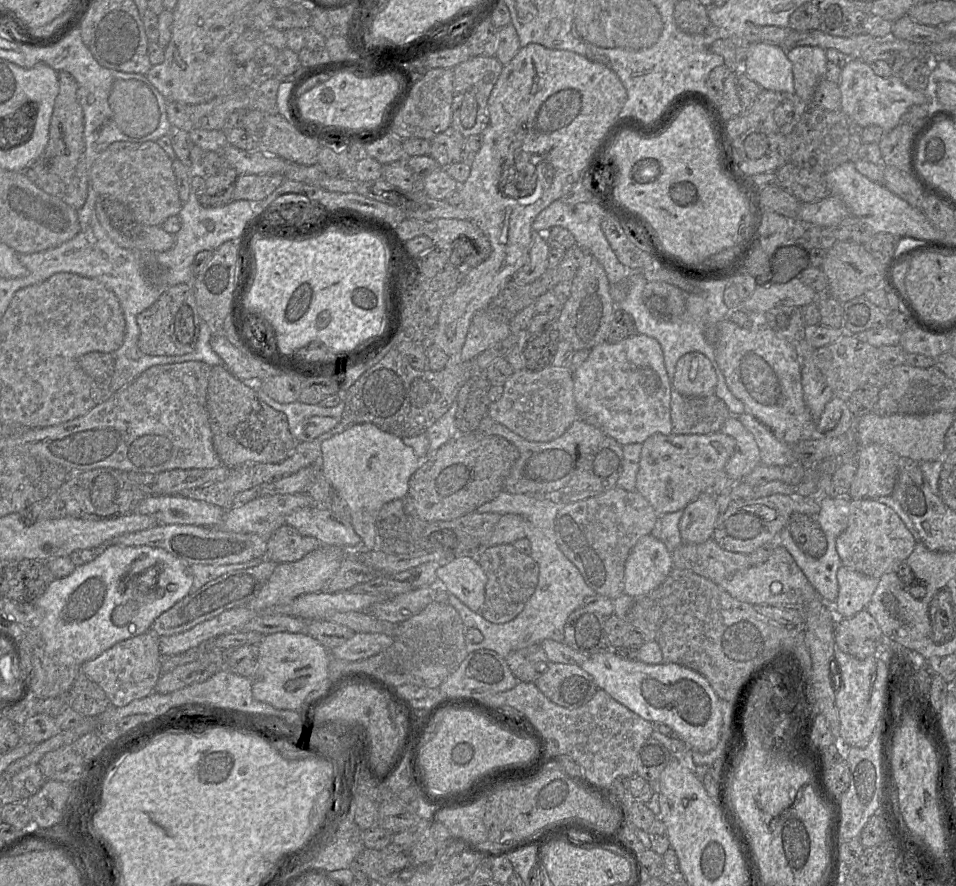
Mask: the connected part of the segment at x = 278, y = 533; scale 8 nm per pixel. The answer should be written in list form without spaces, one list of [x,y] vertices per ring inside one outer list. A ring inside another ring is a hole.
[[[287,524],[278,528],[267,539],[266,559],[278,564],[298,561],[322,545],[315,537],[302,535]]]

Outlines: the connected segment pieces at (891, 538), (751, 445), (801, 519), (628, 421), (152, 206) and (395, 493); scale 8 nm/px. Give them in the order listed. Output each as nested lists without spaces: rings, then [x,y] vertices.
[[[873,499],[851,500],[848,526],[837,538],[836,548],[842,560],[843,566],[861,572],[867,576],[880,578],[889,572],[896,572],[904,575],[908,567],[904,563],[914,551],[917,541],[908,530],[899,515],[886,504]]]
[[[733,415],[724,422],[719,432],[732,437],[736,442],[735,451],[725,466],[725,472],[731,480],[742,481],[760,464],[760,452],[756,441],[738,417]]]
[[[793,513],[786,527],[806,554],[814,558],[821,558],[826,553],[827,539],[815,517]]]
[[[636,334],[620,342],[604,341],[590,350],[584,363],[573,371],[574,398],[583,414],[592,414],[605,435],[611,436],[619,444],[643,443],[655,433],[672,434],[671,421],[671,380],[664,363],[663,350],[653,337]]]
[[[154,141],[110,144],[91,166],[90,186],[98,196],[110,195],[127,205],[140,225],[161,226],[169,217],[178,215],[183,206],[179,199],[172,160]]]
[[[361,423],[335,434],[321,444],[320,471],[346,502],[350,522],[361,538],[362,549],[378,545],[376,515],[381,507],[395,499],[404,499],[411,476],[421,459],[401,438],[385,432],[372,423]]]

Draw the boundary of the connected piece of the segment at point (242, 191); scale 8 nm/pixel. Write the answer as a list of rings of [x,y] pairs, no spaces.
[[[239,175],[232,200],[260,202],[276,190],[283,182],[281,175]]]

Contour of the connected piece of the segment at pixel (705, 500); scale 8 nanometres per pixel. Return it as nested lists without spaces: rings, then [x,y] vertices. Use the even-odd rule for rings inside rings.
[[[711,491],[701,493],[683,511],[679,530],[684,543],[699,544],[712,538],[720,512]]]

